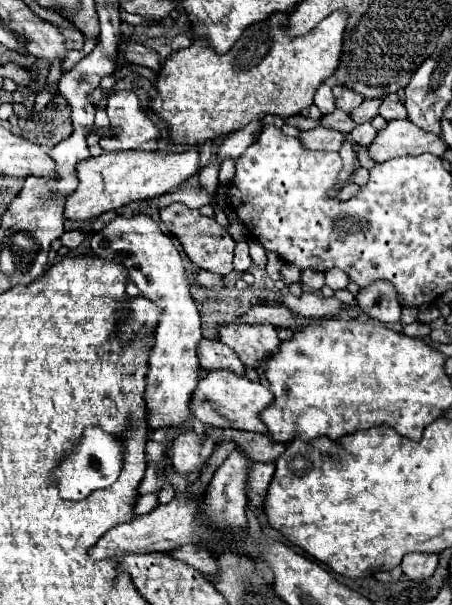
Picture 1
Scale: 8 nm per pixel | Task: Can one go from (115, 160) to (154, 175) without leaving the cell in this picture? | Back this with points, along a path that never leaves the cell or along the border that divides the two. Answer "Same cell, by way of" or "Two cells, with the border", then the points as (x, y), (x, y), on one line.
Same cell, by way of (150, 166)

